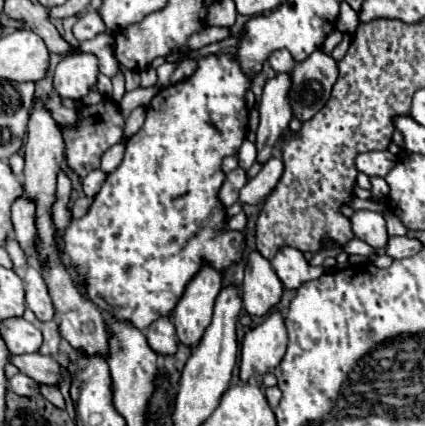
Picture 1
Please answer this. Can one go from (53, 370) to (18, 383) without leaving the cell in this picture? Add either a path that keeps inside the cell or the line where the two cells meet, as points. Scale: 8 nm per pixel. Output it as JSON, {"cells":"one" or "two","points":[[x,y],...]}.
{"cells":"two","points":[[18,372],[28,375],[31,379],[37,381],[37,383],[39,383],[40,386]]}

